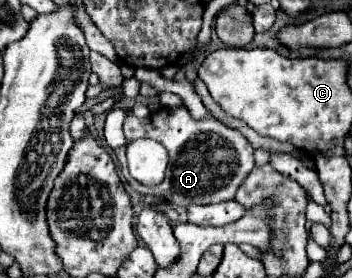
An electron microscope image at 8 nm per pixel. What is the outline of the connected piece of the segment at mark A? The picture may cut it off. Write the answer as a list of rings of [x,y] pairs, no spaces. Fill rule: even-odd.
[[[184,105],[174,107],[174,109],[162,107],[150,113],[150,117],[146,119],[134,117],[128,109],[124,111],[126,111],[126,121],[124,121],[126,141],[156,139],[168,149],[168,155],[170,155],[166,179],[156,187],[146,187],[130,177],[128,167],[126,167],[126,147],[116,149],[122,175],[142,195],[164,197],[172,205],[182,205],[182,207],[230,201],[234,199],[234,191],[238,191],[238,187],[242,185],[242,181],[254,167],[254,151],[248,139],[240,131],[222,125],[214,117],[196,121]]]

